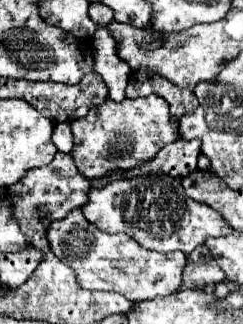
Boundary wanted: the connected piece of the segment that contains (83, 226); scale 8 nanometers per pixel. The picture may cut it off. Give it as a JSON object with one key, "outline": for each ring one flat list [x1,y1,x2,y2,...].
{"outline":[[72,209,72,213,60,221,52,221,46,237,52,253,74,269,76,281,82,289,116,291,132,301,146,301,158,295,170,295,182,285,182,269,186,265,182,251,158,253,140,247,124,233,104,233,90,223,80,209]]}

